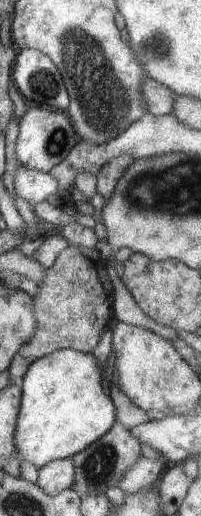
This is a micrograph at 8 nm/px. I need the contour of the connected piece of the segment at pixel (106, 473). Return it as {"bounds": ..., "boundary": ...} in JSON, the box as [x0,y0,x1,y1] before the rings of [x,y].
{"bounds":[72,422,142,496],"boundary":[[[114,422],[114,428],[98,438],[92,446],[82,450],[82,454],[74,454],[72,464],[74,464],[74,484],[72,490],[78,492],[78,496],[84,494],[102,494],[110,490],[112,486],[118,486],[120,476],[142,456],[140,452],[140,442],[138,436],[134,436],[132,430],[126,430],[120,422]]]}

